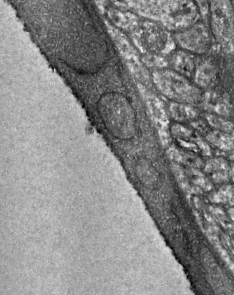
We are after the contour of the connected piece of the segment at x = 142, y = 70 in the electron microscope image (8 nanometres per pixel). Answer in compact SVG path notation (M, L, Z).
M106 16L100 17L106 31L112 39L118 55L131 75L132 79L143 83L147 88L154 88L151 80L151 70L141 61L141 54L130 41L128 34L113 25Z

